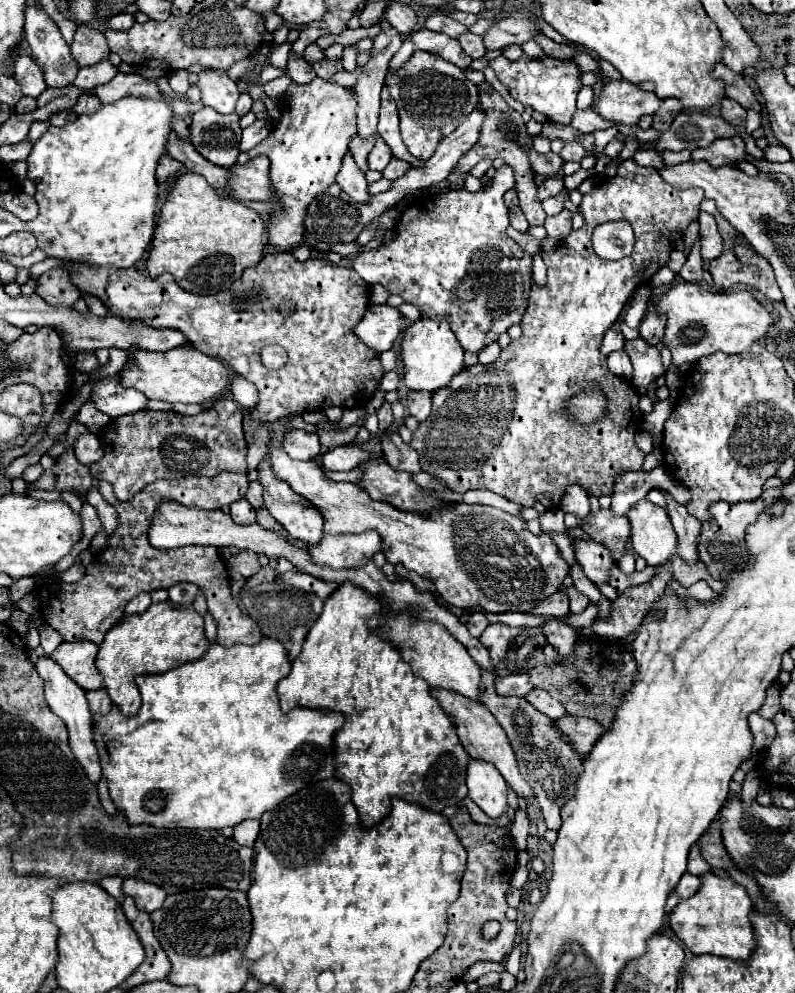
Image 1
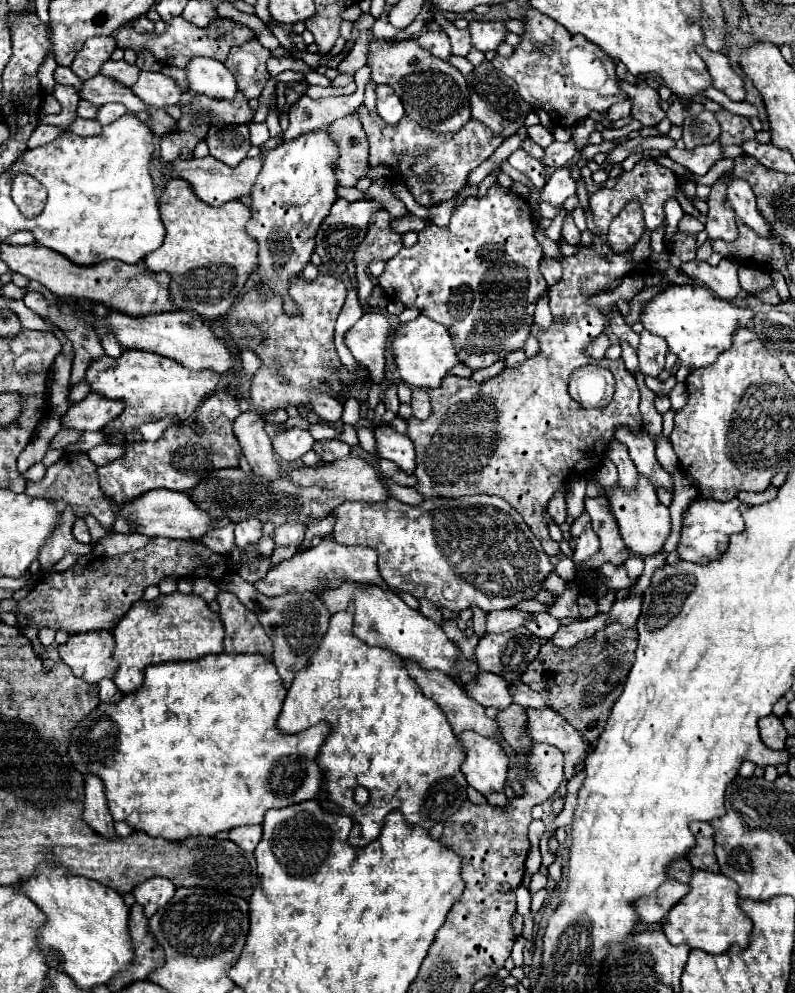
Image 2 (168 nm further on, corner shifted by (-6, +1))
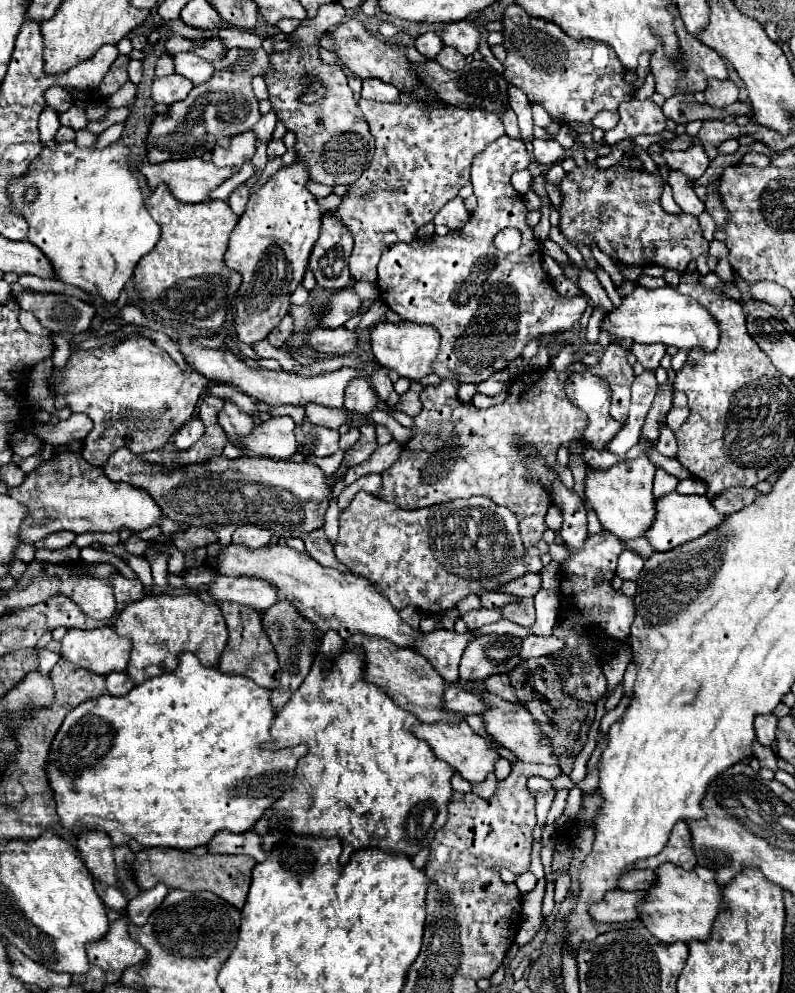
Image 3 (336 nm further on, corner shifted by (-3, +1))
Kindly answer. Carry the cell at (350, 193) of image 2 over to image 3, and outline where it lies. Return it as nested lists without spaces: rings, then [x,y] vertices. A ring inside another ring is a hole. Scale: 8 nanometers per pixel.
[[[311,180],[307,183],[306,187],[316,198],[324,198],[333,193],[332,187]]]

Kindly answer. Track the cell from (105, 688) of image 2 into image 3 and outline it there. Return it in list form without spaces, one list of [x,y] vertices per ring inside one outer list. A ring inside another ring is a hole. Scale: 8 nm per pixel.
[[[111,672],[111,674],[107,674],[107,692],[111,696],[125,696],[133,688],[135,688],[135,684],[127,678],[125,672]]]

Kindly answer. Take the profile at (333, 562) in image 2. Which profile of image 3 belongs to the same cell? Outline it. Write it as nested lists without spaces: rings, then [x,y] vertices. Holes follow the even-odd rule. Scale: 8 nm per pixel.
[[[217,576],[211,584],[207,584],[207,592],[217,602],[237,602],[251,606],[257,612],[263,612],[277,602],[275,588],[259,578]]]

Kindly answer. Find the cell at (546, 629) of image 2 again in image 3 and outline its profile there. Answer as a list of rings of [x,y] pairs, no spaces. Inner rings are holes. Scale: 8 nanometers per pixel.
[[[521,598],[517,602],[509,602],[501,608],[503,618],[519,624],[519,626],[533,626],[535,624],[535,608],[533,608],[533,598]]]

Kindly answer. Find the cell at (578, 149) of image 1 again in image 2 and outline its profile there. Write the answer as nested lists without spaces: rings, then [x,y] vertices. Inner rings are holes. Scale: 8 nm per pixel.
[[[570,140],[570,142],[552,142],[544,152],[546,152],[544,166],[562,168],[562,166],[570,166],[570,162],[574,160],[576,146],[574,146],[574,140]]]

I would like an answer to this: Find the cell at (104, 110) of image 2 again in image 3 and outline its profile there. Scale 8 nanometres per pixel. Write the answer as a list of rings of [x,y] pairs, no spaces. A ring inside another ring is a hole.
[[[129,80],[111,96],[111,100],[113,100],[113,104],[109,104],[109,106],[113,106],[113,108],[119,108],[119,106],[125,106],[125,104],[129,104],[133,98],[135,98],[135,94],[137,94],[137,86],[135,84],[131,84]]]

